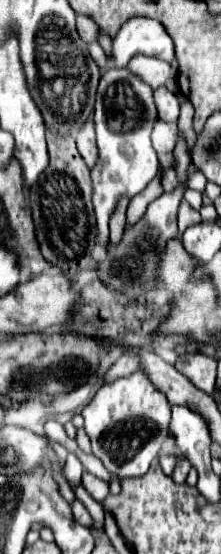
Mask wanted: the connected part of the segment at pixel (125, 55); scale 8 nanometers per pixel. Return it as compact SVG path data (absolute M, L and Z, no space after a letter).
M134 17L126 21L112 41L112 57L116 67L126 67L136 55L156 57L172 63L176 59L172 39L160 21L148 17Z

